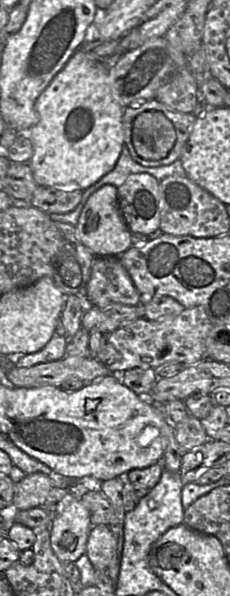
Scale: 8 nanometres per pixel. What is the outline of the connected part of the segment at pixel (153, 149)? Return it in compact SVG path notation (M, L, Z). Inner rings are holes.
M160 111L139 114L133 121L132 133L134 148L145 160L165 158L177 137L173 123Z

